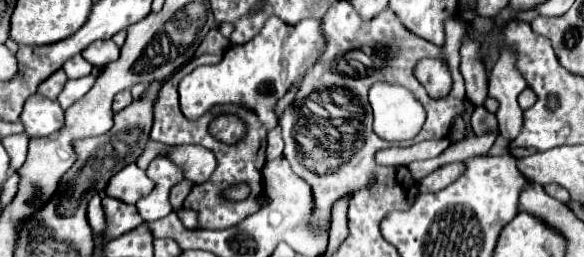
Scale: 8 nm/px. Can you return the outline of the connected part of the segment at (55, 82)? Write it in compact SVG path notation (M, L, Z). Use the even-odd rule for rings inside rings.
M59 69L59 71L55 71L47 81L43 81L41 85L39 85L39 89L37 89L37 93L41 93L41 95L47 95L49 99L57 99L57 95L61 93L61 89L63 89L63 85L65 85L65 81L67 81L67 75Z

